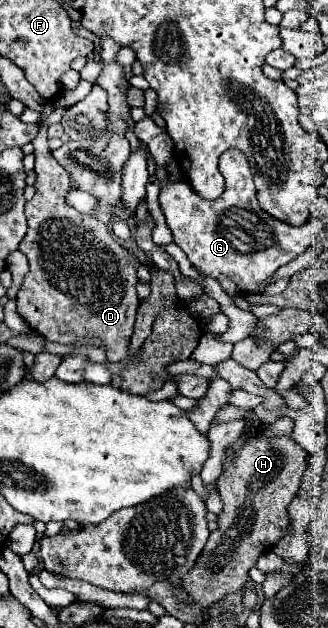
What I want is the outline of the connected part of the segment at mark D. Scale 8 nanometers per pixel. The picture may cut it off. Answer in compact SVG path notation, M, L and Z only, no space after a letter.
M41 129L39 135L33 139L35 147L35 197L25 205L27 215L27 235L19 243L19 249L29 259L29 273L23 279L23 285L17 293L17 313L27 321L27 325L49 339L49 335L55 335L53 339L63 345L73 345L81 339L101 339L105 341L105 351L109 361L121 361L127 353L129 339L133 335L133 323L135 323L135 311L139 305L139 297L135 291L137 285L137 269L135 265L125 257L123 247L111 237L109 229L71 205L67 205L65 197L71 189L77 189L77 183L69 179L69 173L51 157L51 151L47 147L47 129Z

